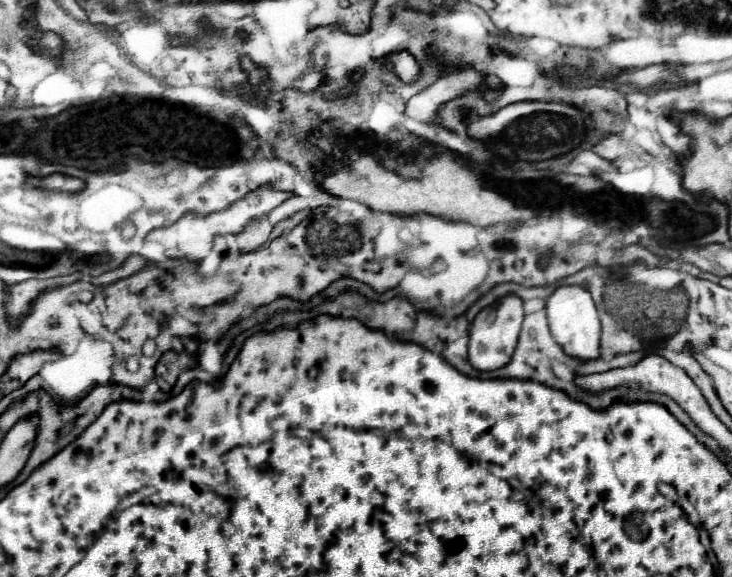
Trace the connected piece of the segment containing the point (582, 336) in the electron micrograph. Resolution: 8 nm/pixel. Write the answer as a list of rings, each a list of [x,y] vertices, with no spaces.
[[[559,286],[547,300],[547,320],[553,338],[563,346],[569,356],[577,356],[581,360],[591,360],[599,356],[599,334],[601,324],[597,316],[597,308],[591,300],[591,294],[583,286]]]

